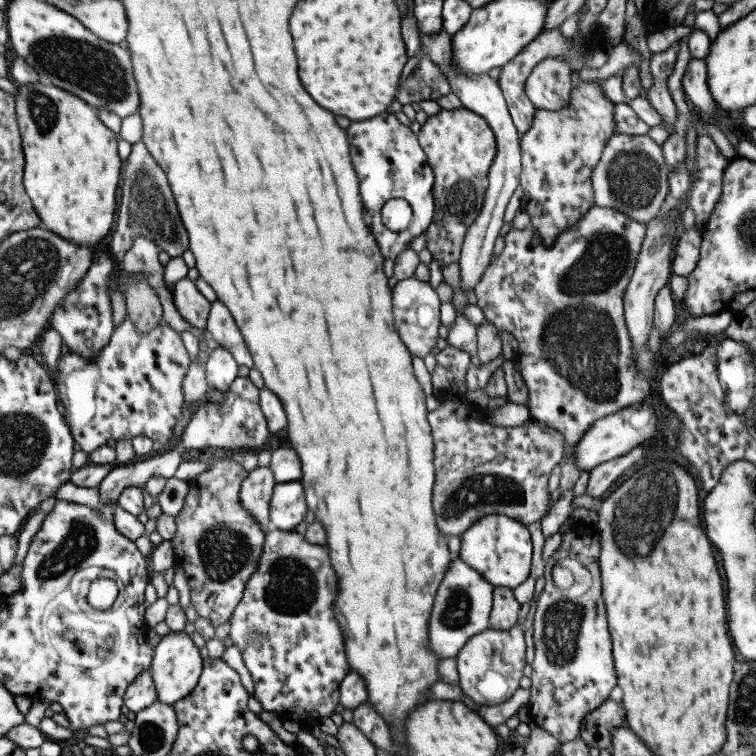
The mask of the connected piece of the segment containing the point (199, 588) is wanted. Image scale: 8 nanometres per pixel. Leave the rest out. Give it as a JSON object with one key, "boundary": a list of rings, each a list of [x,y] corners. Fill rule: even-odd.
{"boundary":[[[232,460],[211,461],[202,472],[187,482],[188,491],[182,509],[174,516],[176,529],[170,543],[176,562],[185,573],[190,590],[190,605],[198,617],[207,619],[214,627],[230,620],[233,609],[242,597],[247,579],[256,570],[264,541],[260,526],[239,502],[238,490],[247,473]]]}

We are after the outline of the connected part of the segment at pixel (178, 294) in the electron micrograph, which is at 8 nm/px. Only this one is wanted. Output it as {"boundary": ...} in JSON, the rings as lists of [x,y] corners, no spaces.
{"boundary":[[[187,277],[179,279],[173,284],[171,294],[172,304],[179,317],[192,327],[204,330],[210,303],[198,292],[194,282]]]}

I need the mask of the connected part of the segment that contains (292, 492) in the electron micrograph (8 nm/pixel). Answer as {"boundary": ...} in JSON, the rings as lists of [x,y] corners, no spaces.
{"boundary":[[[299,481],[277,483],[273,487],[268,517],[277,530],[293,531],[307,510],[303,485]]]}

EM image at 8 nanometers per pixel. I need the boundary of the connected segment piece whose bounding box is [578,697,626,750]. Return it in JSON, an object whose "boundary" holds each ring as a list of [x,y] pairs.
{"boundary":[[[607,697],[596,709],[590,710],[583,715],[583,718],[580,720],[578,737],[588,747],[593,746],[593,748],[597,748],[598,750],[603,748],[609,750],[611,746],[611,737],[609,737],[609,734],[612,728],[616,728],[616,726],[626,726],[626,720],[624,719],[624,715],[620,713],[619,703]]]}

